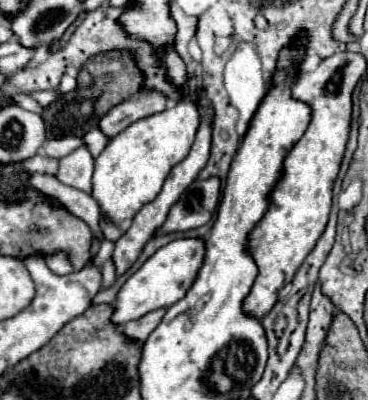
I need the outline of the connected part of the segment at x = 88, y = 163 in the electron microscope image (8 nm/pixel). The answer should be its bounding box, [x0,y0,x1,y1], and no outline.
[57,146,93,192]

